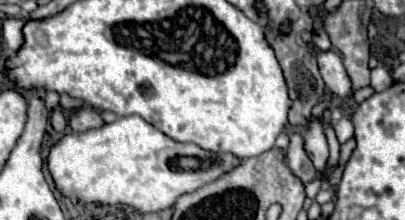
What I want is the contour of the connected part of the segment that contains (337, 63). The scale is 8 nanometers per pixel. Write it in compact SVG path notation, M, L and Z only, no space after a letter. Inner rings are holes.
M318 51L316 59L322 79L330 93L334 93L340 99L352 97L352 81L348 79L348 71L342 63L342 57L336 51Z

